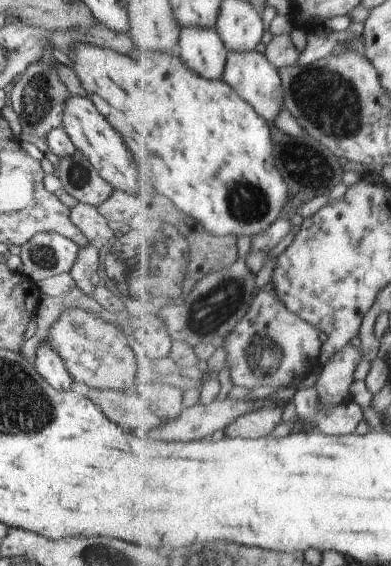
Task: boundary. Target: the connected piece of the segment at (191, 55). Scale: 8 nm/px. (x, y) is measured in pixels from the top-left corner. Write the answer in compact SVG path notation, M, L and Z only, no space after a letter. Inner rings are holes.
M181 27L178 45L184 63L206 79L223 79L229 49L217 28Z

